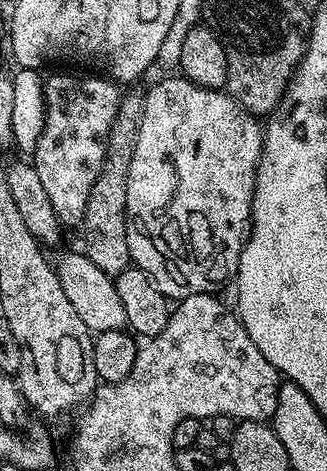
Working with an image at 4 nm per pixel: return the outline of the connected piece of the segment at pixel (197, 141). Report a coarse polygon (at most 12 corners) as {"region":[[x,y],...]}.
{"region":[[163,78],[129,164],[131,261],[218,291],[251,233],[264,127]]}

